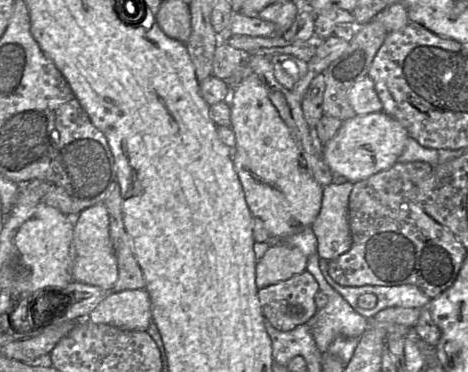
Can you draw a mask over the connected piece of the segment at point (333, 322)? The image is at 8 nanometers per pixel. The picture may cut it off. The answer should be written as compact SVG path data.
M317 253L307 257L306 271L316 279L319 290L328 296L327 305L318 309L305 323L310 326L312 336L321 353L328 351L337 336L356 337L368 329L368 318L358 314L352 306L328 284L319 268Z

